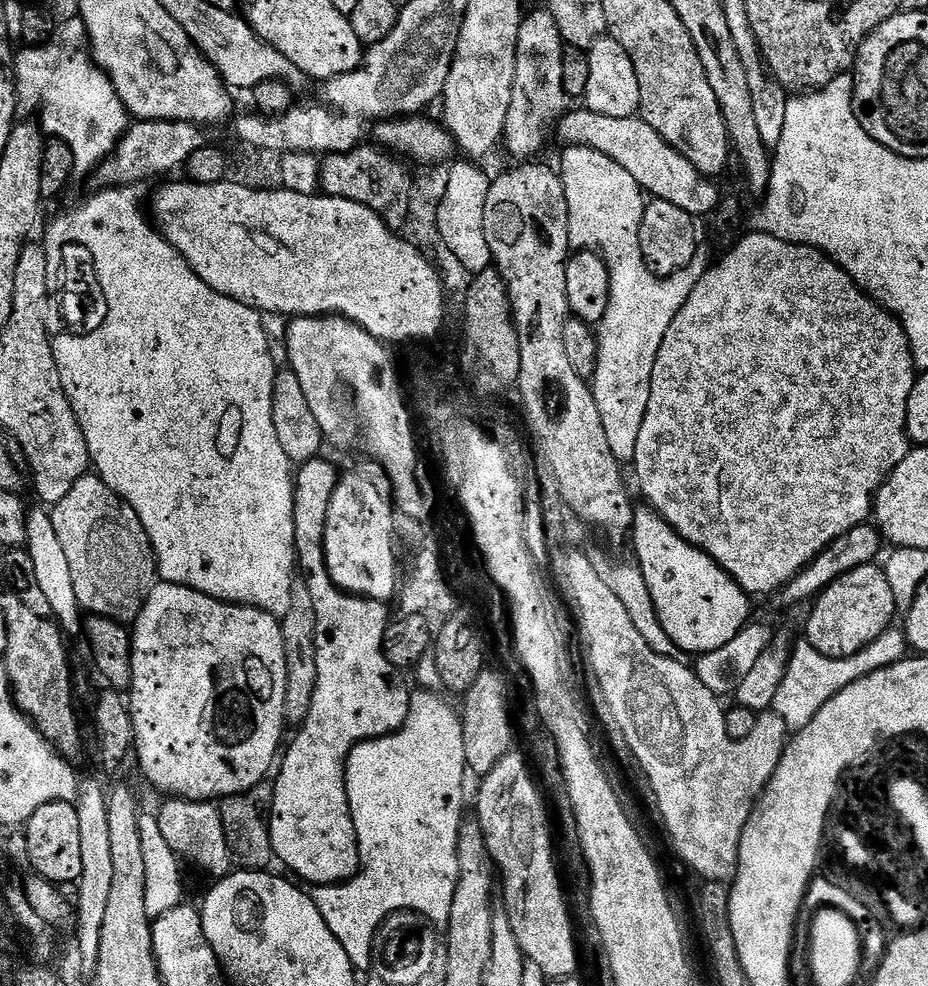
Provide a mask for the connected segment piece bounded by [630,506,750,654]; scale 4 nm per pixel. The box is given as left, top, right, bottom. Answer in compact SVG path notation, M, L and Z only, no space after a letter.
M647 506L641 508L641 512L639 509L632 518L630 541L632 540L632 548L636 551L635 563L639 565L645 578L649 596L653 600L654 610L657 611L662 629L669 635L672 643L680 652L703 654L718 650L750 624L748 593L739 588L732 581L732 577L722 571L718 562L714 562L694 545L687 544L658 513L653 512Z

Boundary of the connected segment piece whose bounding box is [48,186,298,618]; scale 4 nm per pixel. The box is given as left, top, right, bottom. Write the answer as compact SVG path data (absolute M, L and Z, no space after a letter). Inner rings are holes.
M136 186L97 191L97 196L90 197L73 212L58 217L48 228L49 234L56 236L58 243L77 244L88 251L85 252L87 259L99 265L100 277L111 304L108 324L104 324L96 336L88 336L88 340L60 340L60 344L56 344L54 352L60 352L60 363L56 369L60 372L64 393L78 418L78 426L82 426L88 459L95 475L106 482L106 486L110 486L113 497L130 505L142 522L156 555L159 579L166 584L193 588L215 600L245 604L247 608L257 608L274 617L283 618L286 610L290 610L294 579L292 571L298 559L294 534L294 464L282 450L282 442L278 442L278 434L274 431L272 395L278 365L268 345L268 332L264 329L265 317L234 298L218 294L206 286L202 278L198 278L186 258L182 258L182 254L178 254L178 250L174 250L174 246L170 246L170 242L166 242L166 238L156 231L145 209L144 212L140 209L140 191Z

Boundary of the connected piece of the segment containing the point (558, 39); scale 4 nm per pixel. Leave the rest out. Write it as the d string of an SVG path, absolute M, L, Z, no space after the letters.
M547 10L541 12L528 12L523 17L518 30L517 60L514 62L514 78L512 88L512 101L506 113L504 132L502 137L503 147L508 147L508 152L513 156L513 161L528 162L540 152L540 147L548 140L548 132L555 129L559 119L570 108L570 97L566 94L562 82L562 58L564 57L565 42L554 18Z

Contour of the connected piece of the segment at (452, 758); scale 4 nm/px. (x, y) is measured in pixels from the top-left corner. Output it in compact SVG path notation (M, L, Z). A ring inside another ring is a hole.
M420 690L417 696L415 693L408 701L408 717L403 726L388 736L380 736L376 740L355 744L344 767L348 805L352 811L352 821L360 851L360 870L351 880L346 880L343 884L329 884L321 887L319 889L320 896L315 897L315 902L320 908L322 918L330 926L330 934L334 934L334 938L338 938L338 942L342 944L342 950L346 950L346 958L350 958L353 969L356 970L371 969L374 951L372 939L375 938L376 931L381 931L380 916L384 916L384 912L388 912L388 908L404 908L405 906L420 908L424 912L428 912L428 916L432 916L432 920L448 920L450 918L450 906L454 903L454 890L458 886L458 834L466 816L464 813L464 776L466 777L468 763L466 762L464 726L461 717L457 713L455 716L444 701L432 695L436 694L428 690Z

